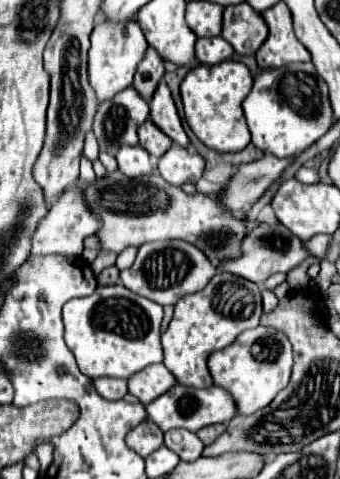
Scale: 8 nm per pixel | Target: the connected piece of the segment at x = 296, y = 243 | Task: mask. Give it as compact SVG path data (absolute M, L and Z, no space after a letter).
M258 224L254 226L244 242L242 242L242 258L238 260L228 260L228 262L222 262L224 270L230 272L230 274L236 274L236 276L242 276L246 280L252 280L252 282L264 282L268 276L276 274L276 272L290 272L294 266L298 266L306 256L310 256L302 242L286 228L286 226L268 226L268 224Z

